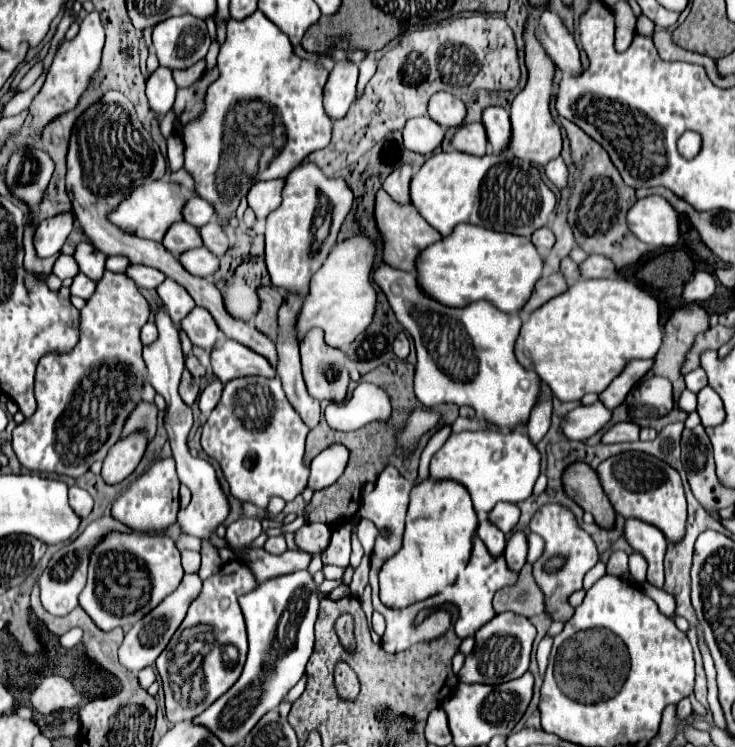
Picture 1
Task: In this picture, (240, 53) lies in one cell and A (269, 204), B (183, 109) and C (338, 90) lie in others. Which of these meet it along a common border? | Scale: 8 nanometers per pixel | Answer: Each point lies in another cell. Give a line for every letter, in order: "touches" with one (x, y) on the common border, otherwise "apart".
A: touches (263, 180)
B: touches (204, 102)
C: touches (322, 96)

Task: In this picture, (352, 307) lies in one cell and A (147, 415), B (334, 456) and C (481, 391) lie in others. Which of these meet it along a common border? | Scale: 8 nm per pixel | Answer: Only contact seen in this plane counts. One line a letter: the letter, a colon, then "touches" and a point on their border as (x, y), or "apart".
A: apart
B: apart
C: touches (371, 276)

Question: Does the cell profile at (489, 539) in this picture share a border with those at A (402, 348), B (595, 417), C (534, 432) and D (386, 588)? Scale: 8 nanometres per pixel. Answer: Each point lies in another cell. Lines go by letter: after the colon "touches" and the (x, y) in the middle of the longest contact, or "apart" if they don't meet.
A: apart
B: apart
C: apart
D: touches (476, 528)

